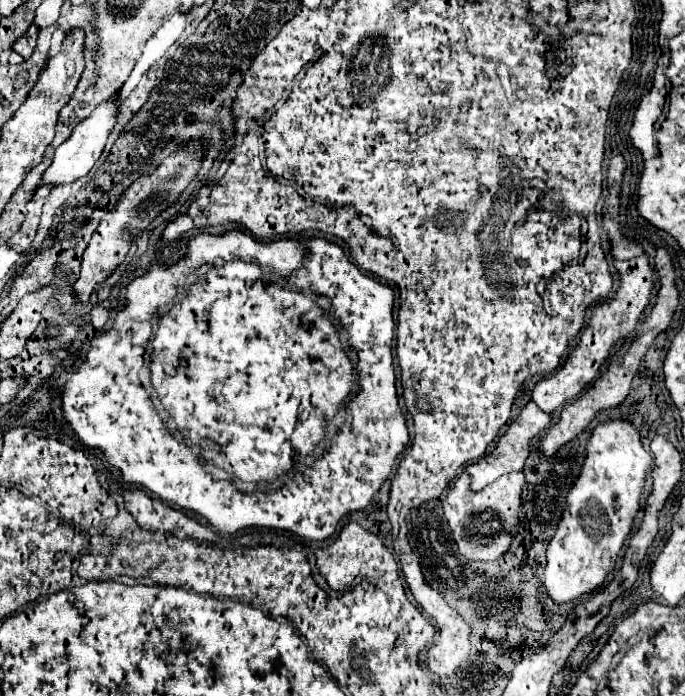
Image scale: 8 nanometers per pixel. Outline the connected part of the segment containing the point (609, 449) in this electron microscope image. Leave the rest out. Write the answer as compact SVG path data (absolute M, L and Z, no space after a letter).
M608 420L594 428L592 438L586 446L586 460L580 472L580 478L572 486L566 498L566 510L562 514L562 520L558 524L558 530L554 538L548 544L546 550L546 580L544 586L548 590L548 596L554 602L574 602L584 596L590 596L598 592L606 584L606 576L610 570L614 570L622 546L626 538L630 536L630 530L634 526L634 518L640 510L640 498L644 494L646 478L652 468L650 454L640 444L640 434L636 428L626 420Z

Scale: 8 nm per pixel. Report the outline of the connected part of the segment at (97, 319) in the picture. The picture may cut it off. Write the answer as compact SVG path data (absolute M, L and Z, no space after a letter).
M98 302L98 304L94 304L94 308L90 310L90 322L92 322L92 326L94 328L98 328L98 330L102 330L104 328L104 324L106 324L106 320L108 320L108 316L106 316L108 312L102 308L102 304Z

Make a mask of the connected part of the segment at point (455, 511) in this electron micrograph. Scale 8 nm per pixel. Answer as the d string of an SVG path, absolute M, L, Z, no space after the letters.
M460 472L448 490L442 508L452 528L454 542L460 548L460 554L468 560L496 560L512 544L514 534L520 530L520 508L522 508L522 490L526 484L524 472L512 472L500 476L496 482L486 486L480 492L472 492L470 476Z

